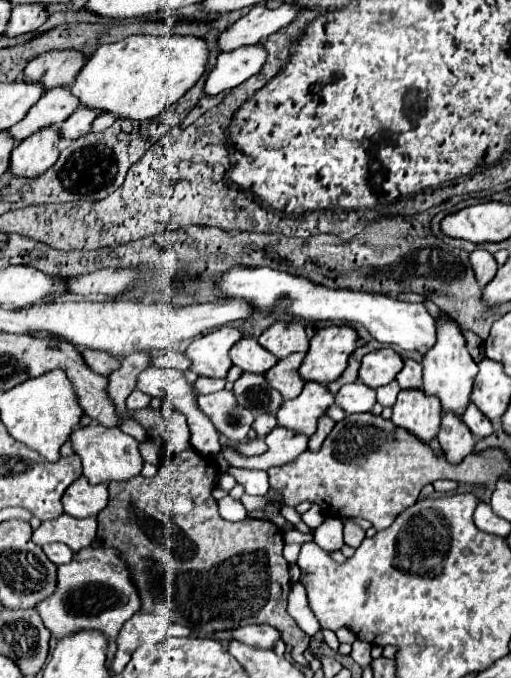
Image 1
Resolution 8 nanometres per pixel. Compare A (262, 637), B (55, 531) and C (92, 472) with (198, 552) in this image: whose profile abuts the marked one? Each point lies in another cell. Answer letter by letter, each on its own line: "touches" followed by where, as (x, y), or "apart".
A: touches (261, 623)
B: touches (96, 531)
C: touches (123, 481)

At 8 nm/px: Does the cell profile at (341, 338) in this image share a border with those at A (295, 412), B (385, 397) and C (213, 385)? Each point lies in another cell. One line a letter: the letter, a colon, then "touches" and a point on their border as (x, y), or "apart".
A: touches (317, 382)
B: apart
C: apart

